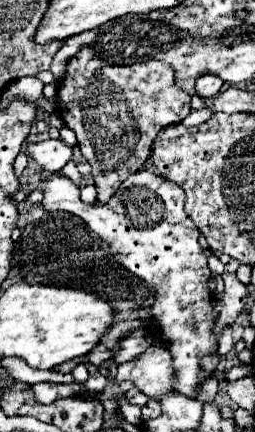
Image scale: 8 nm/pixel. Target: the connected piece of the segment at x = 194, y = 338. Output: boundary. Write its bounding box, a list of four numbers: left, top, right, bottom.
[24,169,218,403]

